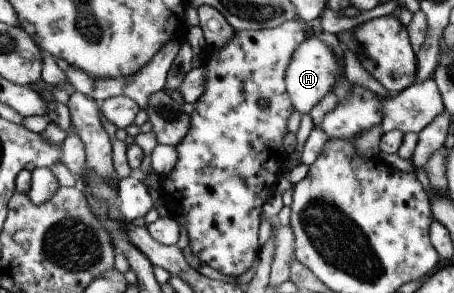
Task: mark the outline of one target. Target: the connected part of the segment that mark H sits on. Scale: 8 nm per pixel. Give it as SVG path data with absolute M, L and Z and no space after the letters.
M314 37L306 39L292 57L286 76L286 90L290 95L294 108L303 115L309 114L323 100L323 96L327 92L332 92L337 78L339 76L345 77L343 71L341 73L343 68L335 52L325 42Z

